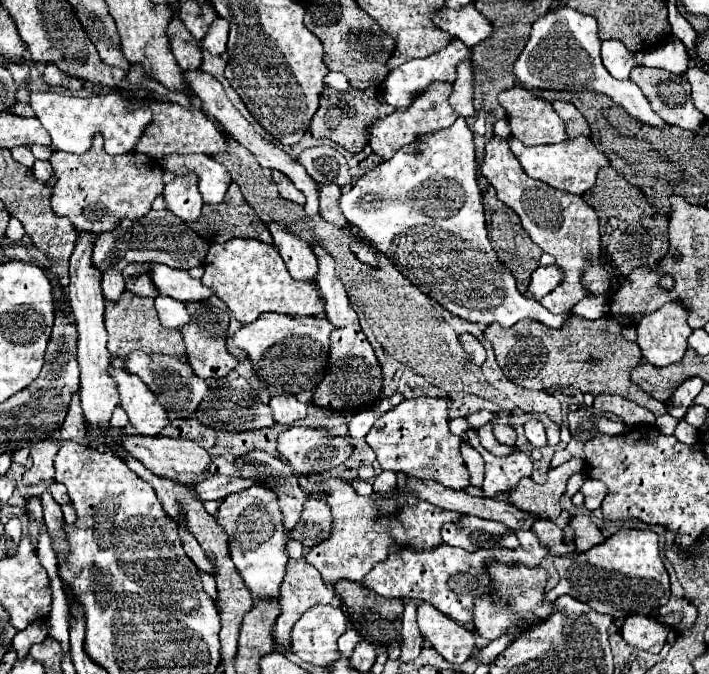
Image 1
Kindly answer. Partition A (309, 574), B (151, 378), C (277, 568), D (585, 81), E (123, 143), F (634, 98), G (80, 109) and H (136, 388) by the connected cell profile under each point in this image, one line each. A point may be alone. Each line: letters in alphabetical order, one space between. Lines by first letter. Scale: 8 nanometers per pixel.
A
B
C
D F
E G
H

